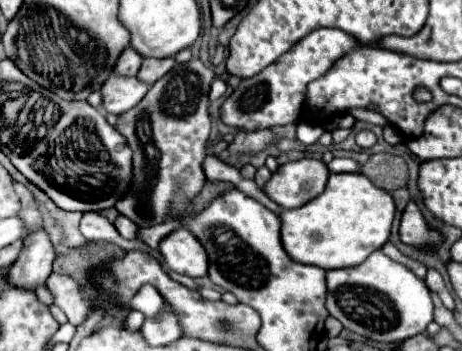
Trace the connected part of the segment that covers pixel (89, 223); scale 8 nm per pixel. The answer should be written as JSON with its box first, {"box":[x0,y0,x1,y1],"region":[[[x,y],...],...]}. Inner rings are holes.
{"box":[81,213,163,265],"region":[[[85,213],[83,215],[83,219],[81,219],[81,233],[83,233],[83,237],[87,241],[111,241],[111,243],[119,245],[125,251],[129,251],[129,249],[141,249],[141,251],[145,251],[147,249],[147,253],[153,255],[163,265],[163,257],[161,257],[161,253],[157,249],[145,247],[145,243],[139,243],[139,241],[127,241],[127,239],[123,239],[117,233],[115,225],[111,221],[107,221],[107,217],[103,217],[99,213]]]}

